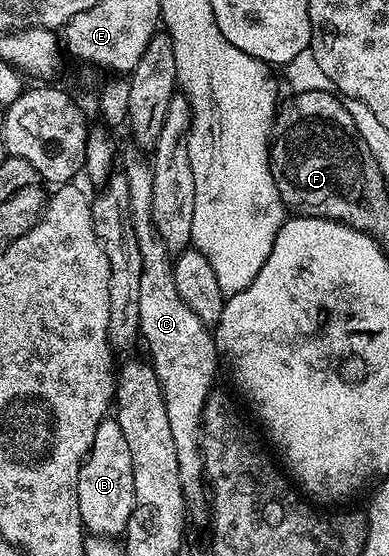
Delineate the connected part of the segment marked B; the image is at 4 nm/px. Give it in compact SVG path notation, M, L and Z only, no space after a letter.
M107 417L100 428L96 428L96 440L92 440L90 453L82 459L78 477L78 503L82 525L91 535L109 539L125 535L134 507L134 481L128 440L124 440L124 428L120 428L117 417Z

